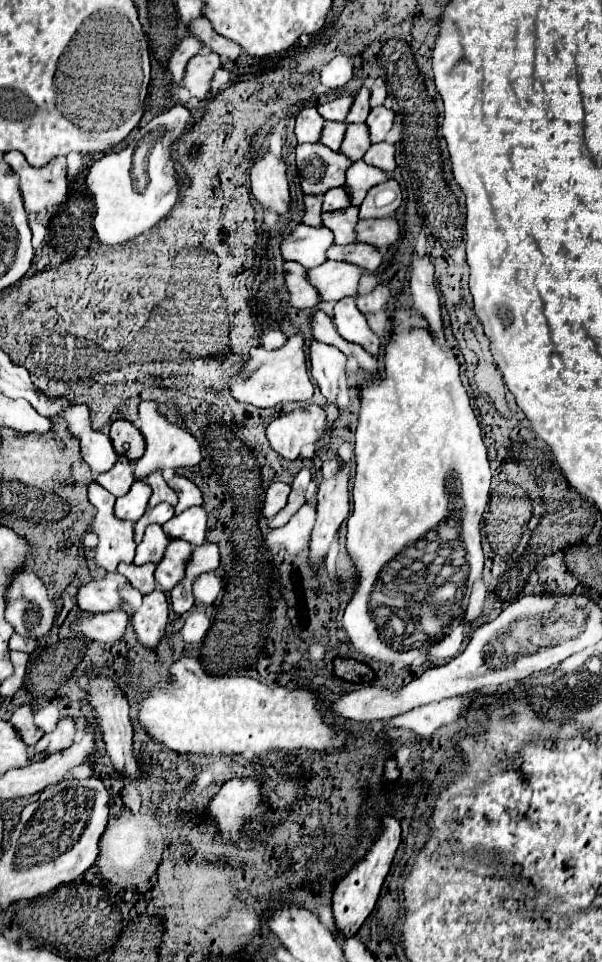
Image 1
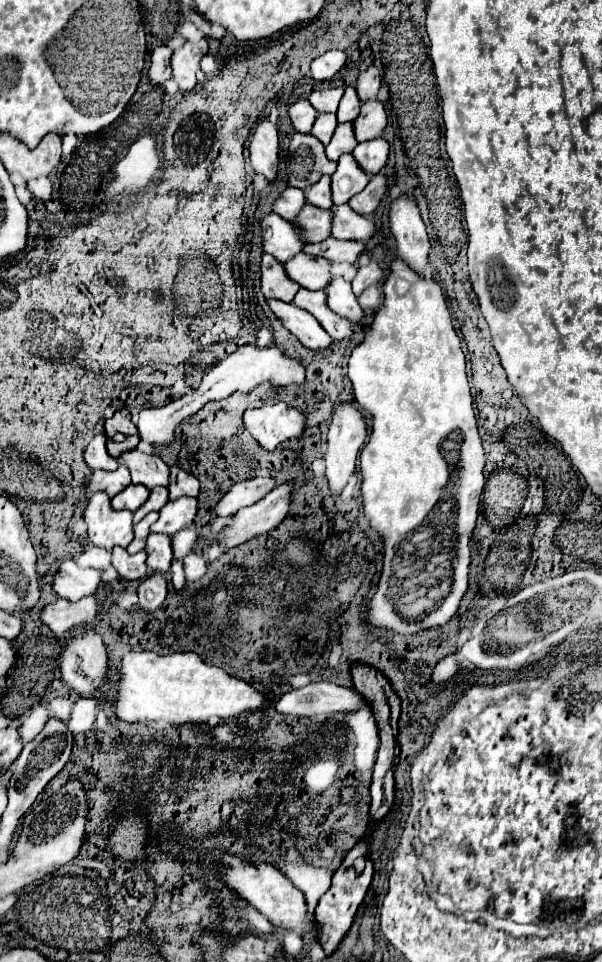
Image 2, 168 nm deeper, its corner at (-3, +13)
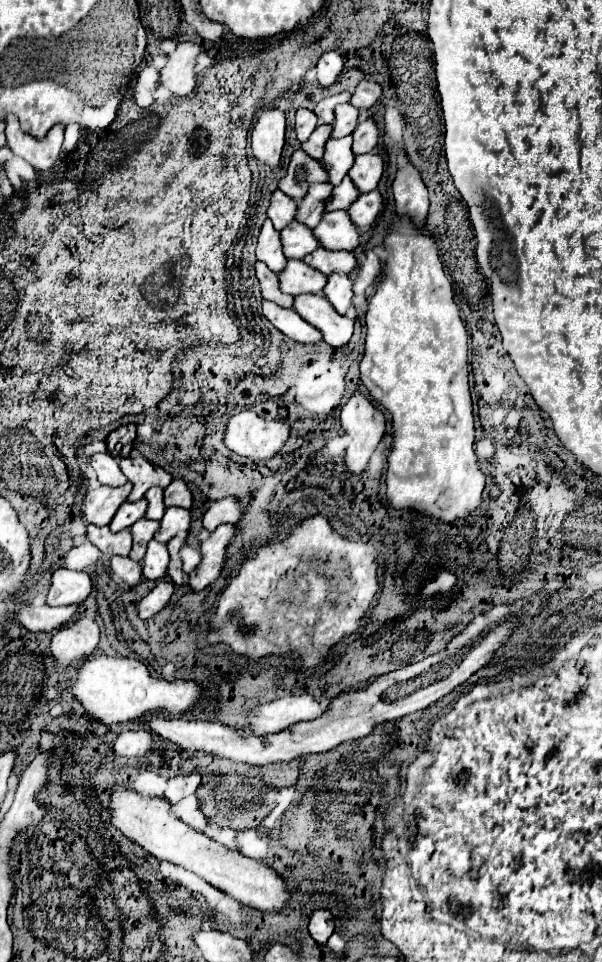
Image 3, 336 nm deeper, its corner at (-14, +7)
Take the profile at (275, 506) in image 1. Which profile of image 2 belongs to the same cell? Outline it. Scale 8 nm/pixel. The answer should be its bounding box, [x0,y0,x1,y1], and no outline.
[211,476,273,516]

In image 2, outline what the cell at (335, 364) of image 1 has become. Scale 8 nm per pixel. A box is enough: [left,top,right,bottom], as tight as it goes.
[267,300,333,350]

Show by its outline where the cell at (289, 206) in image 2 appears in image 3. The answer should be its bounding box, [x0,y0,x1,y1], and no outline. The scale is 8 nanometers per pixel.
[268,190,298,230]

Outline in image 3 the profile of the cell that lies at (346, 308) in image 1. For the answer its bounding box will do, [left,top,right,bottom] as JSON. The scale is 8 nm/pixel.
[324,274,354,314]

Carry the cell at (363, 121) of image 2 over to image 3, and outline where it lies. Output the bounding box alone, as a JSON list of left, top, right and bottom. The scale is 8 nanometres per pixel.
[352,118,380,154]

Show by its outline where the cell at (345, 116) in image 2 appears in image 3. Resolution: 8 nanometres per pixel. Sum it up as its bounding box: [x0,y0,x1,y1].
[332,102,360,138]

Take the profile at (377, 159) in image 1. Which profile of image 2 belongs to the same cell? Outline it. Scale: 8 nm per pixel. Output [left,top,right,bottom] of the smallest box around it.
[351,138,389,174]

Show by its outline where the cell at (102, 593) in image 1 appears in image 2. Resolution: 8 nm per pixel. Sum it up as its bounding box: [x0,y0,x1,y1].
[53,560,101,602]

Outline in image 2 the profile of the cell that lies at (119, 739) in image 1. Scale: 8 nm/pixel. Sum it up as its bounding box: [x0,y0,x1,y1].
[61,630,107,696]

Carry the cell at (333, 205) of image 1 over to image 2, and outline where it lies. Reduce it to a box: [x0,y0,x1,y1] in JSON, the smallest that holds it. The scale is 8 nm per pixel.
[305,176,333,210]

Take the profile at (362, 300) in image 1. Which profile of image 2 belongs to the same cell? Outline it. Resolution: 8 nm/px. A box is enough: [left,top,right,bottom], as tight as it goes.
[353,262,383,296]

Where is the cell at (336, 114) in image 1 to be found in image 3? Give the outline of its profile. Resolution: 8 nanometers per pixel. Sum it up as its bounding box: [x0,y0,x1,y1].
[314,92,352,124]

